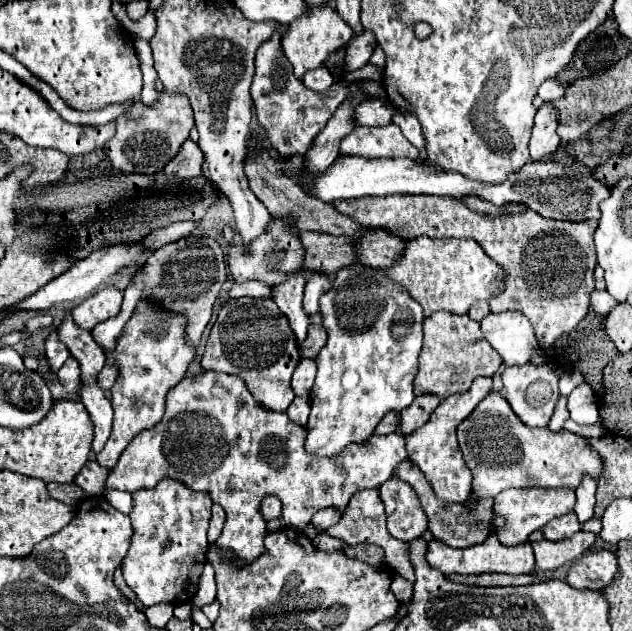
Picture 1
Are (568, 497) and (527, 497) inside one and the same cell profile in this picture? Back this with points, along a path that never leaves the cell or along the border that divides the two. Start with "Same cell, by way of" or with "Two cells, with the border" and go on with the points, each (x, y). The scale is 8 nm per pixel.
Same cell, by way of (548, 498)

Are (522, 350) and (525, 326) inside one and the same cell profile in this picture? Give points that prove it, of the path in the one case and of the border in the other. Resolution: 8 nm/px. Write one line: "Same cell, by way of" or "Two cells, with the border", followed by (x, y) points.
Same cell, by way of (519, 338)

